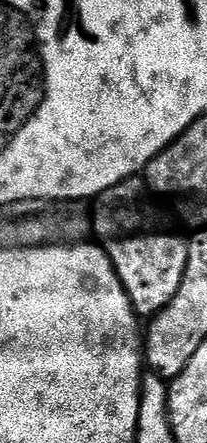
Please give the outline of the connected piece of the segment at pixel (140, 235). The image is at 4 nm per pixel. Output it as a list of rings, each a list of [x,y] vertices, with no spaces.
[[[136,176],[117,184],[98,199],[99,207],[93,214],[93,234],[109,256],[135,313],[140,319],[150,320],[162,312],[177,296],[187,267],[188,239],[175,234],[150,234],[162,224],[163,218],[147,199],[149,187]]]

